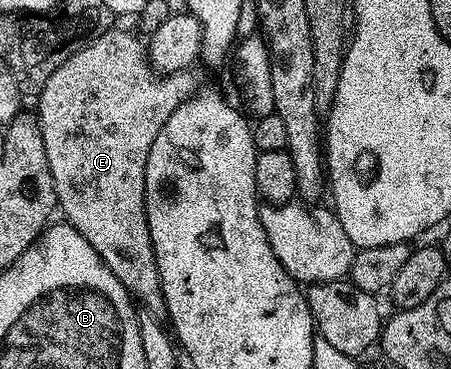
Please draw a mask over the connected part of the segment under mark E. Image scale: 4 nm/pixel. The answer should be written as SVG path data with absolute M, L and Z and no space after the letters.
M114 26L102 38L75 52L39 89L38 119L42 142L46 142L46 162L50 162L50 178L54 178L54 194L63 219L76 227L94 246L106 266L126 286L133 301L145 313L165 311L162 278L158 278L158 262L150 242L150 226L146 218L146 158L150 146L158 138L158 130L166 126L166 118L197 91L195 71L158 74L150 63L149 53L140 45L135 31L123 32Z

